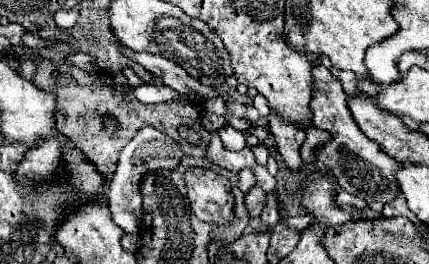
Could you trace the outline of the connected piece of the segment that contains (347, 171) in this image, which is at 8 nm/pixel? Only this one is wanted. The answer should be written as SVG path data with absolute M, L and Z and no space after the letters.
M321 65L313 67L313 99L309 107L313 111L313 125L317 129L325 129L331 133L331 141L325 145L317 145L313 153L329 169L329 173L333 173L333 179L337 181L337 185L343 191L353 193L367 203L371 201L391 203L401 193L395 173L403 165L397 163L393 157L389 157L381 149L381 145L377 145L375 141L367 139L361 133L361 129L357 127L357 123L349 113L347 95L343 93L341 83L337 81L337 77L331 75L329 69Z

